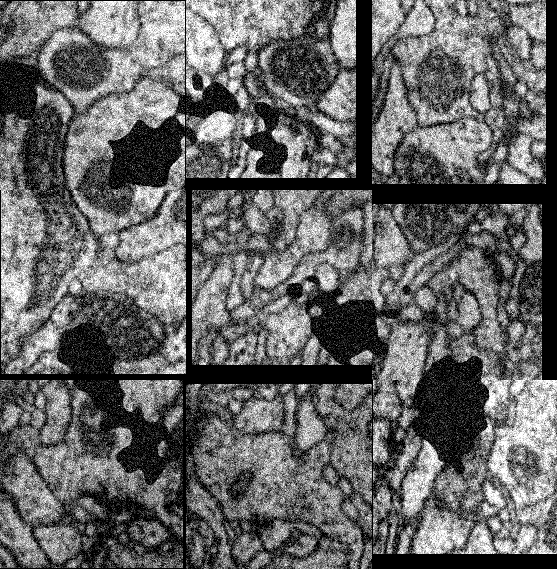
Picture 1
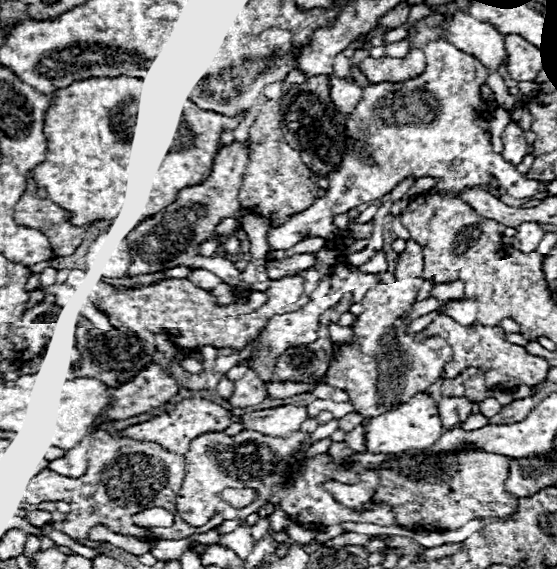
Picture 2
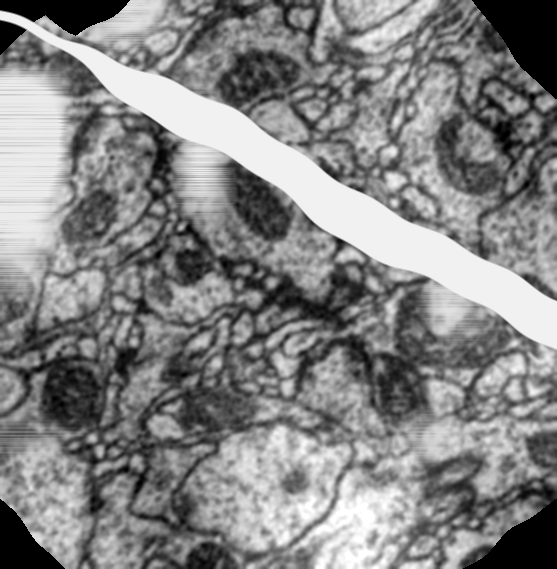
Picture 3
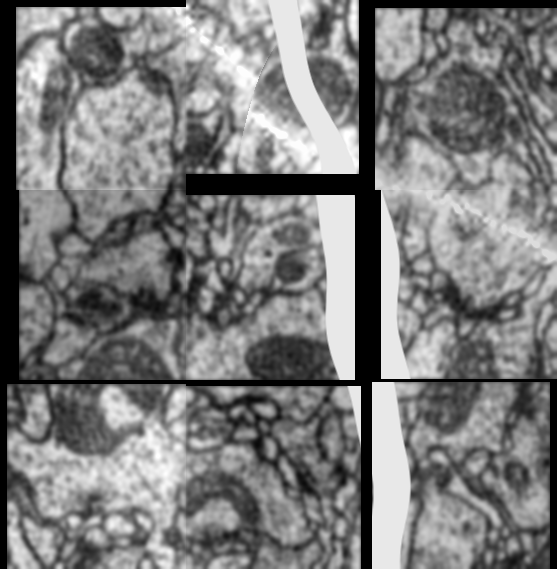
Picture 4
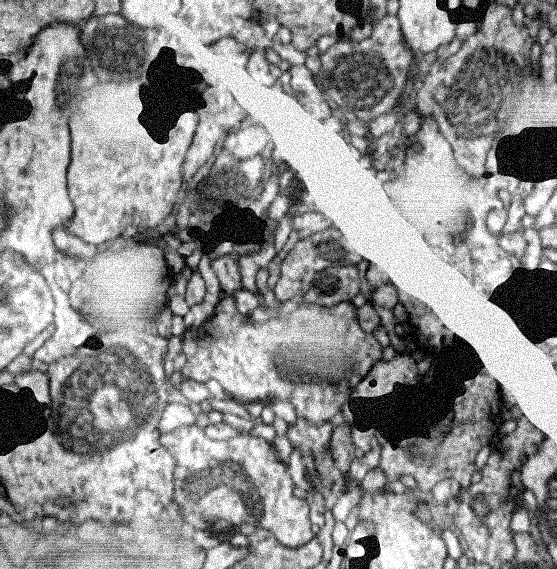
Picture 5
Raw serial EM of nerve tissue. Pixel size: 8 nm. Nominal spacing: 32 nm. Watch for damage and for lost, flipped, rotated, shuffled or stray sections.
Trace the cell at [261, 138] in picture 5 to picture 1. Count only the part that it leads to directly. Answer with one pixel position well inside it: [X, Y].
[218, 126]

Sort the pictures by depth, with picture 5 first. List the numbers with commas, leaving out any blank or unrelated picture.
5, 4, 3, 2, 1

